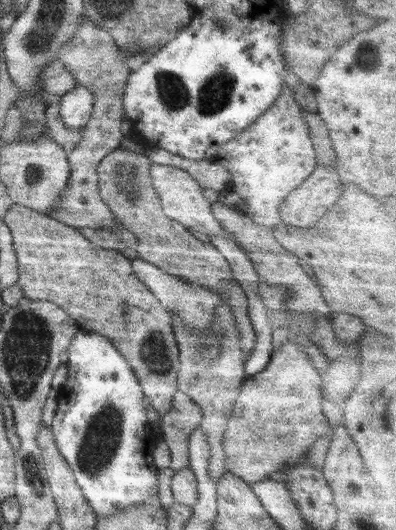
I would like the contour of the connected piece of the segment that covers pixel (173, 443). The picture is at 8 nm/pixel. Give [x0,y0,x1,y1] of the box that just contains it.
[161,391,202,472]

